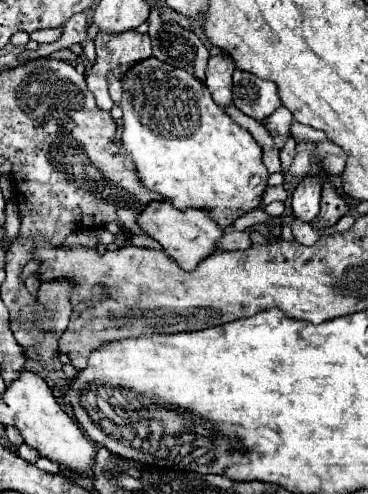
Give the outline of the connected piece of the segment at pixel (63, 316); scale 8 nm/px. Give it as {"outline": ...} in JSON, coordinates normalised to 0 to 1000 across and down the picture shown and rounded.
{"outline":[[[147,563],[109,575],[103,607],[130,619],[130,652],[120,652],[120,660],[130,668],[152,668],[152,676],[174,672],[185,660],[185,648],[196,636],[190,595],[201,579],[207,575],[179,563]]]}

